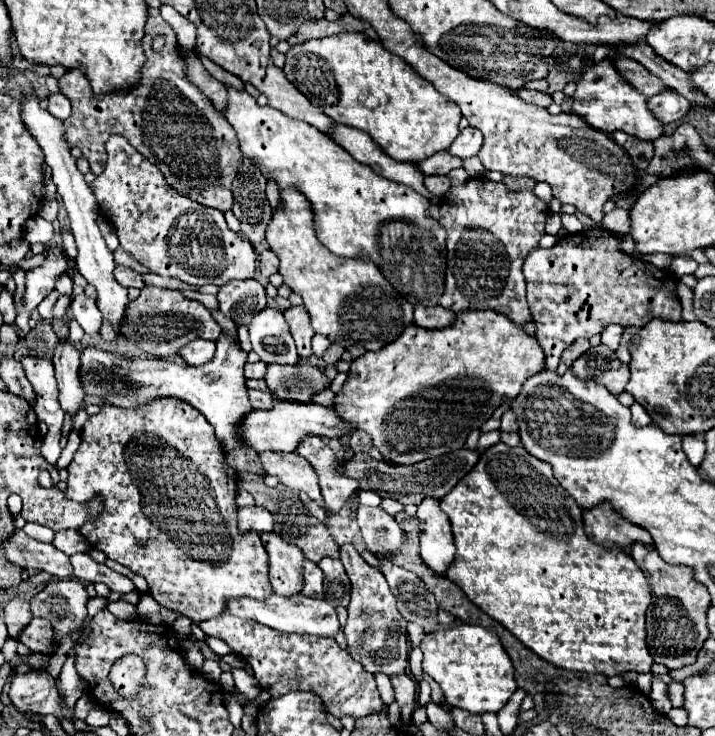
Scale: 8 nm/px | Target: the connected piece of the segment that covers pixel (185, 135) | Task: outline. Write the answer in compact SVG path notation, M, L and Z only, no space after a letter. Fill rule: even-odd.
M149 8L143 48L147 64L141 70L141 84L133 90L93 96L85 74L67 70L59 78L59 86L73 106L73 114L65 120L65 136L69 146L79 146L91 164L91 172L99 176L105 168L105 140L111 134L121 134L137 152L141 152L141 156L161 170L165 182L179 194L221 212L231 210L231 182L241 166L237 136L233 134L233 126L217 114L203 92L185 78L185 62L179 54L175 32L161 18L157 8ZM155 36L165 36L167 54L157 54L151 48Z

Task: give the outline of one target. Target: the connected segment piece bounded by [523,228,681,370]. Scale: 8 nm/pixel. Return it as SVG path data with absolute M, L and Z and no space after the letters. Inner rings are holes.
M605 228L567 234L553 248L537 248L525 258L527 302L535 322L535 338L545 352L545 368L555 370L567 346L577 338L601 334L609 324L641 328L653 318L681 320L677 276L671 278L665 270L665 290L659 290L659 286L649 284L649 270L643 270L643 266L653 264L625 254L621 238Z

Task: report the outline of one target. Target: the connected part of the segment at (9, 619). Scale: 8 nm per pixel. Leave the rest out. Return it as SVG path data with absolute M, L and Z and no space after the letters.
M9 600L5 606L3 606L3 612L5 612L5 624L7 624L7 632L9 632L9 638L14 638L20 643L20 655L28 656L31 654L29 649L20 642L21 630L31 622L33 614L29 610L29 602L15 602Z

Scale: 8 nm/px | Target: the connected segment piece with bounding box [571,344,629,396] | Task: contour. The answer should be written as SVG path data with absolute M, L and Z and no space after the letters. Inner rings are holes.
M605 344L589 348L573 362L571 368L579 378L593 378L615 396L625 390L625 384L629 380L629 366L623 364Z

